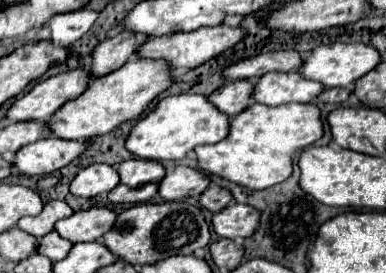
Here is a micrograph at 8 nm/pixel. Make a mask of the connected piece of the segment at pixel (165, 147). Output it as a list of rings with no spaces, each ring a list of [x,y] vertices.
[[[179,94],[163,98],[155,110],[139,118],[127,138],[127,150],[145,160],[181,160],[199,144],[221,142],[229,136],[229,118],[217,110],[207,96]]]

